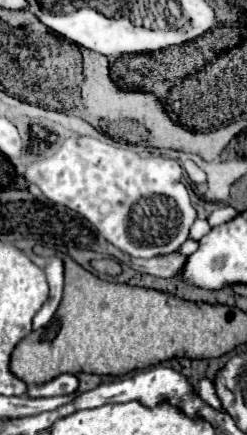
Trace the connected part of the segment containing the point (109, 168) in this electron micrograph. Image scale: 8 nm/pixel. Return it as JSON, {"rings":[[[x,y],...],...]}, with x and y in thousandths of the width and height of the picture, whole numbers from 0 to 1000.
{"rings":[[[377,313],[271,317],[215,359],[117,377],[101,391],[101,409],[109,418],[150,423],[166,441],[198,460],[215,460],[215,469],[263,469],[271,478],[360,506],[433,556],[449,556],[457,566],[547,593],[619,593],[725,579],[733,561],[765,547],[765,524],[798,506],[798,483],[773,469],[749,423],[733,418],[741,391],[717,368],[668,359],[579,363],[538,345],[466,340]]]}

